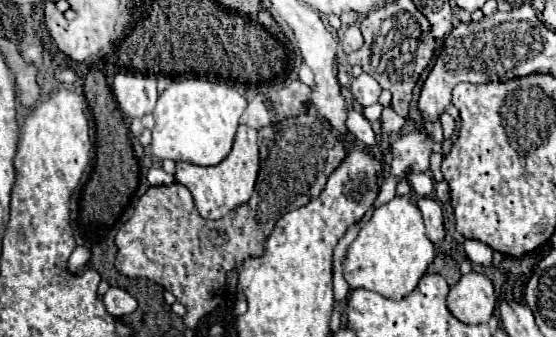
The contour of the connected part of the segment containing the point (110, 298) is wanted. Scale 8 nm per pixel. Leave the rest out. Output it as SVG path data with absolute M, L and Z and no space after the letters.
M108 288L104 294L104 306L112 316L126 316L138 308L138 302L122 288Z

